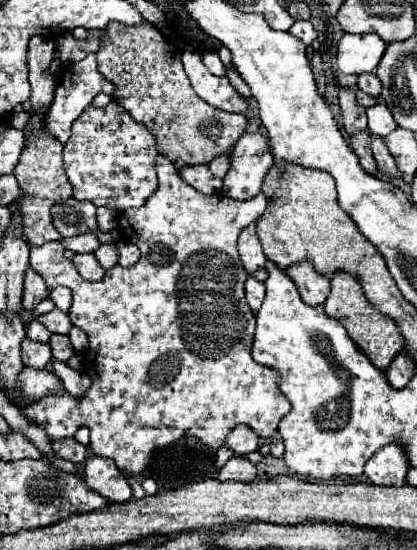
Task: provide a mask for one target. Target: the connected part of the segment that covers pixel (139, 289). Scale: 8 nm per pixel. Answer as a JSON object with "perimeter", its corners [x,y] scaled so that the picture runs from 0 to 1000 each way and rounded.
{"perimeter":[[[376,282],[376,293],[372,293],[372,311],[376,311],[376,322],[381,322],[381,340],[376,347],[348,365],[348,373],[338,376],[319,376],[319,380],[305,380],[295,384],[290,398],[285,398],[285,413],[290,413],[290,431],[300,438],[314,438],[324,442],[333,453],[338,453],[338,471],[333,478],[324,478],[324,485],[285,485],[276,482],[271,489],[261,489],[252,496],[252,507],[242,511],[228,511],[228,515],[213,515],[204,511],[170,471],[156,467],[156,453],[146,442],[127,438],[127,442],[108,442],[108,445],[94,445],[74,449],[74,489],[84,489],[108,518],[118,525],[127,522],[165,522],[170,533],[175,533],[175,555],[170,555],[170,565],[165,565],[165,580],[180,595],[199,598],[213,613],[213,638],[204,642],[199,649],[199,678],[213,682],[223,689],[218,696],[218,707],[209,711],[204,722],[194,725],[180,725],[170,722],[165,715],[151,715],[151,718],[118,718],[108,725],[98,725],[94,733],[84,736],[65,736],[55,755],[65,762],[74,762],[79,769],[98,773],[108,780],[108,787],[118,791],[118,798],[156,798],[156,795],[175,795],[180,784],[194,776],[194,773],[209,773],[213,784],[218,784],[218,820],[228,827],[242,827],[242,831],[266,831],[276,838],[276,845],[300,856],[300,860],[338,860],[353,842],[357,842],[357,831],[362,824],[376,816],[376,813],[396,813],[396,809],[410,809],[420,802],[429,802],[439,791],[458,791],[458,795],[472,795],[482,798],[492,809],[501,813],[530,813],[535,809],[535,798],[540,791],[568,776],[568,773],[592,773],[602,776],[626,798],[650,798],[659,787],[664,787],[664,773],[669,765],[693,751],[698,744],[698,733],[688,729],[688,722],[669,711],[669,675],[659,671],[645,671],[645,667],[631,667],[621,660],[612,660],[612,653],[602,649],[602,624],[607,624],[607,602],[612,602],[612,573],[602,569],[592,547],[588,547],[588,529],[583,529],[583,518],[588,518],[588,507],[592,507],[592,496],[588,489],[578,485],[578,475],[573,475],[573,464],[568,464],[568,431],[573,424],[602,409],[616,395],[626,395],[640,380],[640,362],[631,351],[621,351],[616,358],[607,362],[592,362],[592,365],[568,365],[568,362],[544,362],[544,355],[525,351],[525,355],[487,355],[477,351],[472,344],[458,344],[424,315],[424,307],[415,304],[415,296],[391,285],[391,282]]]}

